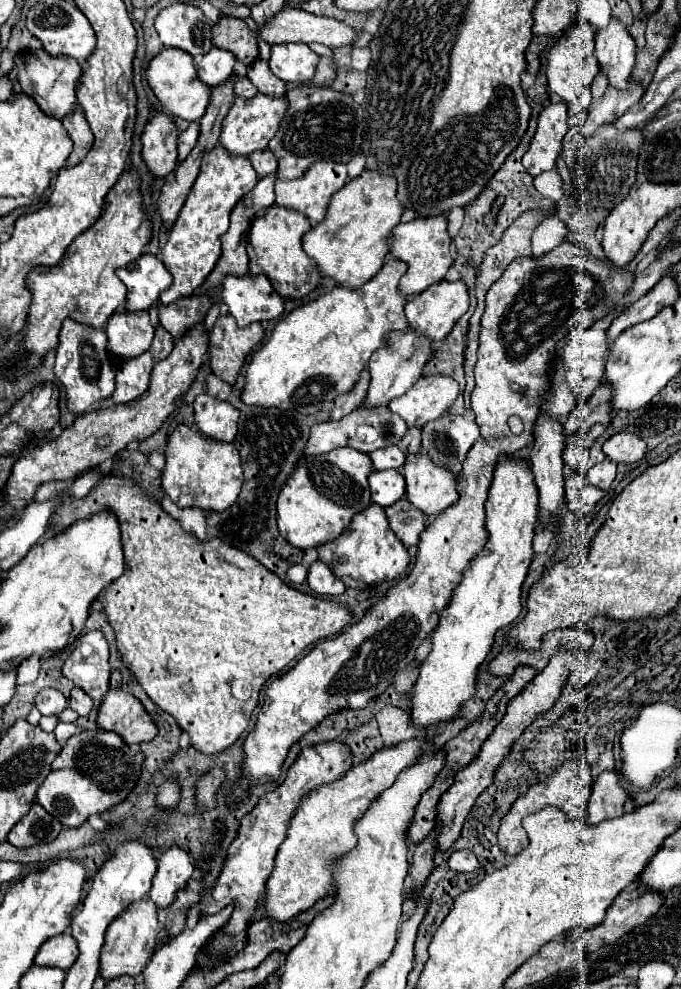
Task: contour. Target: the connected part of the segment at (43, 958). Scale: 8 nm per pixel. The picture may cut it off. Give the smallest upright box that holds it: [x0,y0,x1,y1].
[35,933,77,969]

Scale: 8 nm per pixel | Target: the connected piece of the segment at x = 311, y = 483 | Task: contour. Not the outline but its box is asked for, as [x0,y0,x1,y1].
[277,447,405,549]

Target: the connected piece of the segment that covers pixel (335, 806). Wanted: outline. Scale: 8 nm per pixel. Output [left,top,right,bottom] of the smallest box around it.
[261,739,425,923]

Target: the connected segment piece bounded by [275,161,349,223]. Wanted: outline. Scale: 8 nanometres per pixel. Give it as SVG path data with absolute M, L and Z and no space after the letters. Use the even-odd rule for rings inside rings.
M317 161L315 165L311 165L303 177L293 179L293 181L277 181L275 183L275 203L283 205L283 207L291 207L301 211L311 223L319 223L323 221L325 213L327 213L327 205L329 199L335 191L339 191L345 183L349 181L347 175L347 167L343 163L335 163L335 161Z

